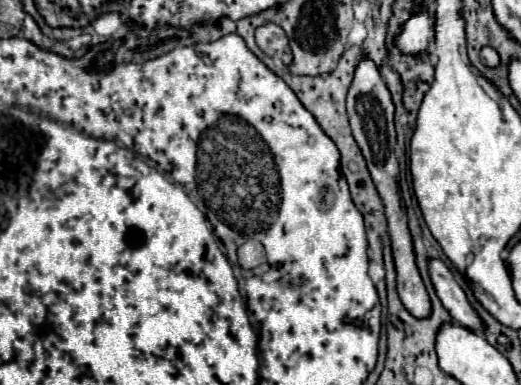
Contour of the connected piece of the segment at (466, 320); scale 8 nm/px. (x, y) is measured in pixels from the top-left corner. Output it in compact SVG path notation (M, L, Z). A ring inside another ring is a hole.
M440 259L430 261L430 277L432 277L432 283L436 287L436 293L442 301L442 305L448 309L452 319L470 331L484 333L484 329L486 329L484 321L480 319L476 309L470 305L466 293L456 283L450 269Z

